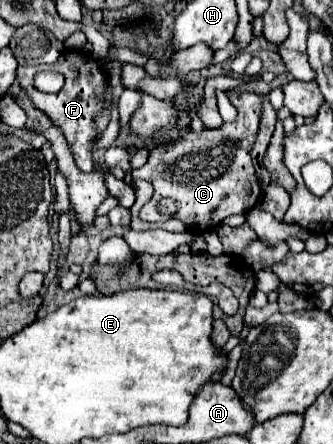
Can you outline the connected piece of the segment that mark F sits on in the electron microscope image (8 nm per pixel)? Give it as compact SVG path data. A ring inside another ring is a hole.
M64 48L60 58L54 64L48 64L42 68L18 68L16 70L16 78L20 82L20 88L32 100L32 104L38 110L42 110L50 118L52 124L56 124L60 128L60 132L64 134L64 138L70 146L70 152L74 156L76 166L82 172L92 172L92 148L94 148L94 140L96 140L94 120L104 106L104 82L106 82L106 74L104 74L102 64L94 56L88 56L88 54L90 52L86 52L86 50ZM40 70L56 70L56 72L62 72L66 76L66 82L58 94L42 94L42 92L34 90L32 80L34 80L34 74Z

